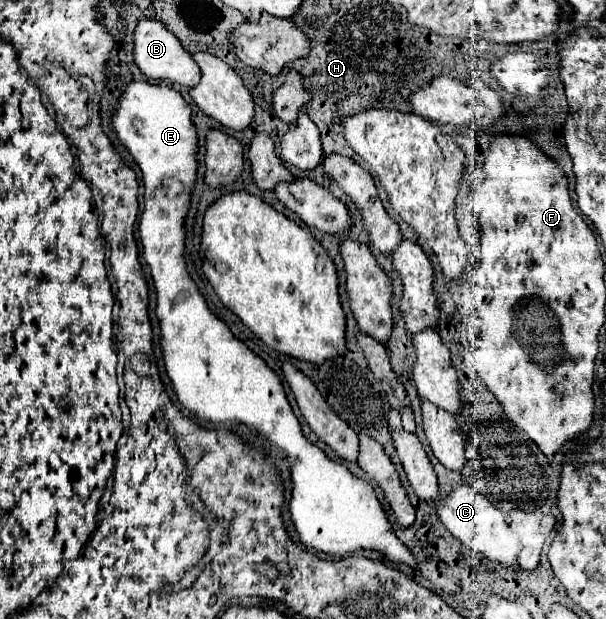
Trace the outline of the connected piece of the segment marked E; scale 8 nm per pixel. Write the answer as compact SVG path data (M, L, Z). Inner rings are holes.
M132 81L118 101L112 129L144 175L144 213L138 229L144 259L150 265L158 295L156 315L162 329L166 373L178 401L208 421L240 421L286 453L294 483L290 515L306 547L336 555L370 549L380 551L392 563L404 563L416 569L414 555L394 535L374 489L364 479L354 477L344 465L328 459L320 447L302 435L280 377L240 343L224 321L210 313L202 293L196 291L196 283L186 271L184 221L190 211L198 171L198 135L188 103L174 87Z

